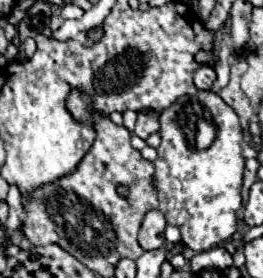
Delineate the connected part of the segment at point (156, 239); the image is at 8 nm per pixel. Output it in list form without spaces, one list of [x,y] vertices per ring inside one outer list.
[[[149,210],[145,214],[141,230],[139,230],[139,244],[143,250],[157,250],[157,248],[165,246],[165,240],[163,240],[165,224],[167,222],[165,222],[165,216],[161,210]]]

